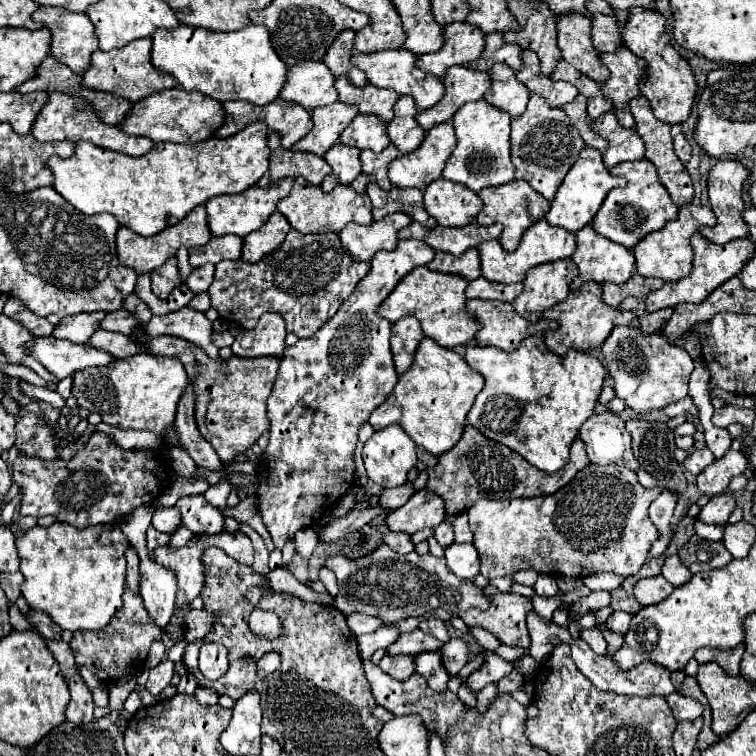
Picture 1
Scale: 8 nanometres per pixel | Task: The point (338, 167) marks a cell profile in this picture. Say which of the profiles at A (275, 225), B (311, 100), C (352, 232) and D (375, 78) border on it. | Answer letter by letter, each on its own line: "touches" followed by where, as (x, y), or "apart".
A: apart
B: apart
C: apart
D: apart

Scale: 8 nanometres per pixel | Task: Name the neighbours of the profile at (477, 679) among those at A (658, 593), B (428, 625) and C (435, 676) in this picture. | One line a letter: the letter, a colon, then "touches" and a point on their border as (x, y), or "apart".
A: apart
B: apart
C: apart

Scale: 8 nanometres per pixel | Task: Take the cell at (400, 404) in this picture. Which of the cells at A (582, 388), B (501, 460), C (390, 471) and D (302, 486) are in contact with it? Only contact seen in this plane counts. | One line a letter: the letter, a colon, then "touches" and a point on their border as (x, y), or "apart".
A: touches (481, 388)
B: touches (455, 444)
C: touches (402, 428)
D: touches (384, 399)

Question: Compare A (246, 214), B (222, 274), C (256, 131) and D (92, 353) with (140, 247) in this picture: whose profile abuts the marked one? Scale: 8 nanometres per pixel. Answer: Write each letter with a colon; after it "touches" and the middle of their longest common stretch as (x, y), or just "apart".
A: touches (207, 221)
B: apart
C: touches (162, 229)
D: apart

